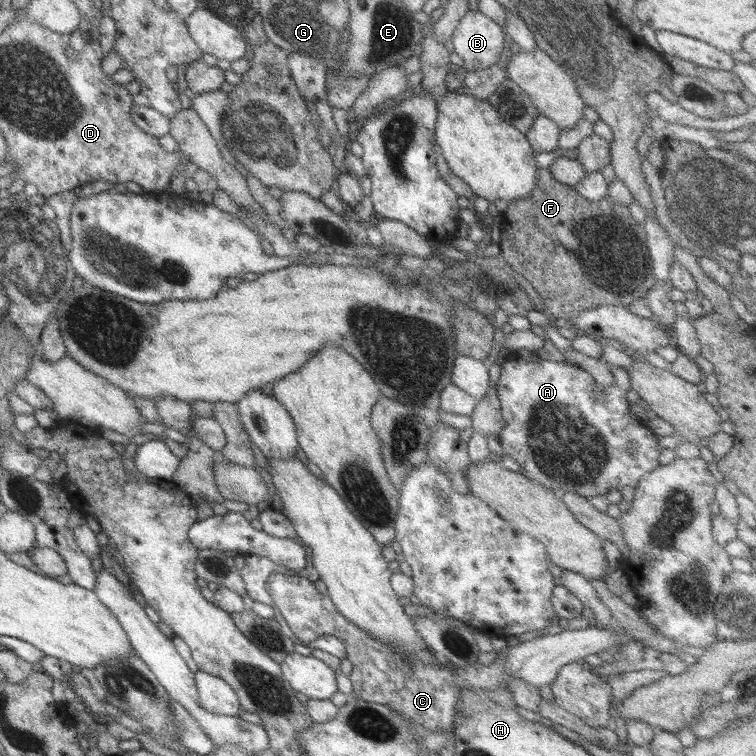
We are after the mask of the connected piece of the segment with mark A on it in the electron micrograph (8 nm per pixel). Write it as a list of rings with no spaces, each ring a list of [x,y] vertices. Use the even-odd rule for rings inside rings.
[[[519,357],[503,361],[500,365],[500,377],[495,389],[505,426],[497,436],[498,442],[503,453],[519,464],[520,472],[525,478],[546,489],[571,491],[590,499],[605,494],[611,488],[633,488],[644,474],[659,465],[657,455],[662,448],[655,435],[627,409],[625,393],[630,389],[627,371],[606,363],[610,366],[614,381],[604,388],[601,400],[594,399],[592,395],[594,380],[591,376],[577,365],[566,361],[555,362],[540,358],[537,361],[527,361]],[[629,444],[635,447],[633,453],[627,451]]]

